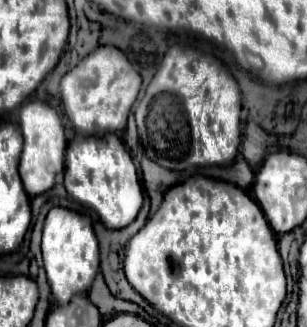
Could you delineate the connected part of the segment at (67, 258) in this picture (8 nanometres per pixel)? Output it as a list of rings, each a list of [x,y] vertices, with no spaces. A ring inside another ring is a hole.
[[[60,206],[52,208],[44,222],[42,258],[44,258],[48,284],[52,288],[52,296],[56,298],[58,304],[68,304],[74,294],[86,292],[92,286],[94,276],[98,274],[100,268],[98,240],[94,236],[90,218]]]

